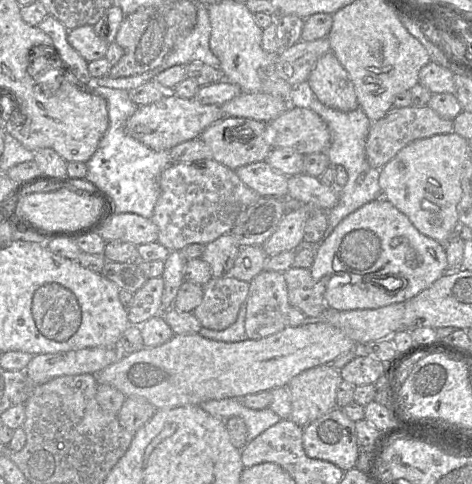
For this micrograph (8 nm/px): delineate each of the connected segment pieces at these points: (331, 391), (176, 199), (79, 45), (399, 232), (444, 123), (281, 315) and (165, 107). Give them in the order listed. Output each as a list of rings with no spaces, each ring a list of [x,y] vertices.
[[[323,364],[301,372],[286,386],[292,405],[290,419],[300,427],[337,408],[336,391],[342,381],[339,370]]]
[[[212,158],[194,163],[172,163],[160,177],[160,195],[151,220],[159,229],[158,241],[170,252],[189,244],[208,244],[230,233],[238,215],[262,196],[246,186],[234,170]]]
[[[92,25],[68,30],[67,41],[87,62],[105,57],[109,45],[96,34]]]
[[[385,198],[370,201],[353,213],[345,217],[330,233],[325,236],[315,250],[315,259],[310,267],[310,273],[314,280],[324,285],[324,300],[327,307],[338,311],[349,311],[357,309],[377,309],[396,303],[405,303],[420,292],[429,288],[436,280],[447,272],[447,256],[445,245],[422,234],[415,228],[409,218],[399,211],[391,202]]]
[[[427,105],[423,107],[393,107],[385,116],[371,123],[365,144],[366,159],[372,168],[381,169],[409,143],[417,139],[451,132],[454,132],[453,120],[442,118]]]
[[[265,271],[249,283],[245,332],[249,339],[261,339],[288,326],[290,302],[284,273]]]
[[[169,94],[161,100],[141,106],[127,120],[125,132],[155,151],[169,151],[172,147],[198,138],[214,122],[224,118],[221,105],[204,105],[196,99],[184,99]]]

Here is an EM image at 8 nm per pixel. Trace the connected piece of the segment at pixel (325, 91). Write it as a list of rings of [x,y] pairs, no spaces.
[[[332,51],[317,60],[306,81],[306,89],[329,108],[348,112],[359,107],[349,74]]]

